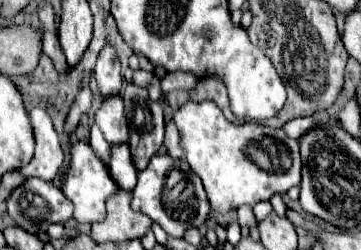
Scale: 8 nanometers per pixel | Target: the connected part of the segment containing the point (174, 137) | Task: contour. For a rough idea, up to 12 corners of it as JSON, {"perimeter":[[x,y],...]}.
{"perimeter":[[173,122],[165,126],[165,148],[175,160],[183,158],[179,130]]}

